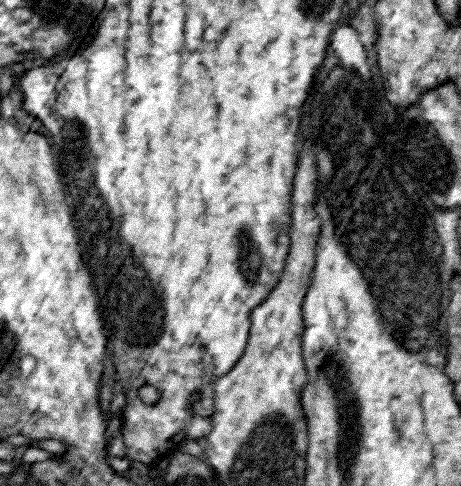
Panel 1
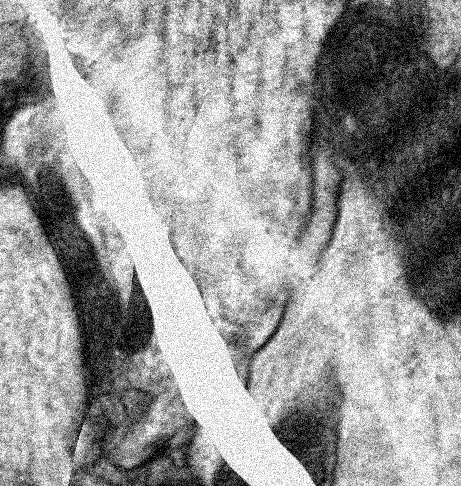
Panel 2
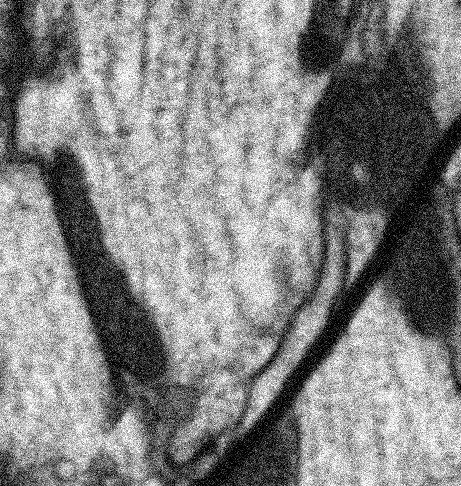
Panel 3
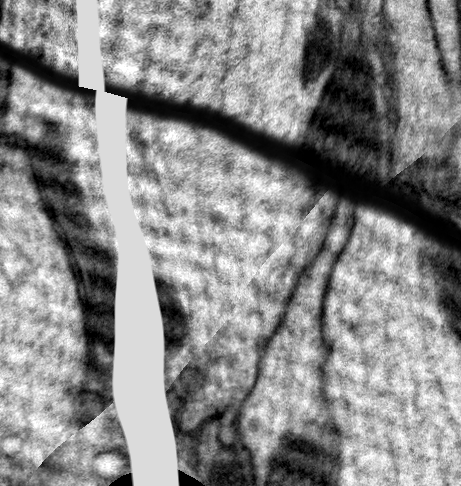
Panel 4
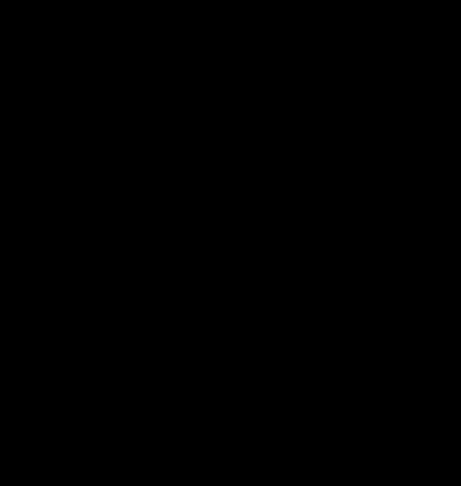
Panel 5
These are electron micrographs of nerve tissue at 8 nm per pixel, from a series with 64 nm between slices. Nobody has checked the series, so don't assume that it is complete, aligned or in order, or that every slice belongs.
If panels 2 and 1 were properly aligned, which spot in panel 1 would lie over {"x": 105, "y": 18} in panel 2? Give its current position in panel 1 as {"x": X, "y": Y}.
{"x": 101, "y": 14}

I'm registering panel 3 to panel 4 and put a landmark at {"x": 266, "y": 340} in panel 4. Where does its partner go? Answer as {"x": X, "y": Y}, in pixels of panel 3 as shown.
{"x": 260, "y": 372}

